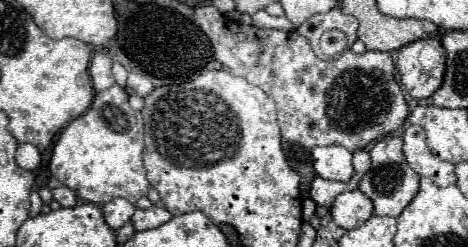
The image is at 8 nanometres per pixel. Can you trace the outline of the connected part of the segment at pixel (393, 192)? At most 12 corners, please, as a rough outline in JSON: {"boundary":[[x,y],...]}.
{"boundary":[[401,138],[373,144],[359,190],[377,216],[399,216],[419,188]]}

